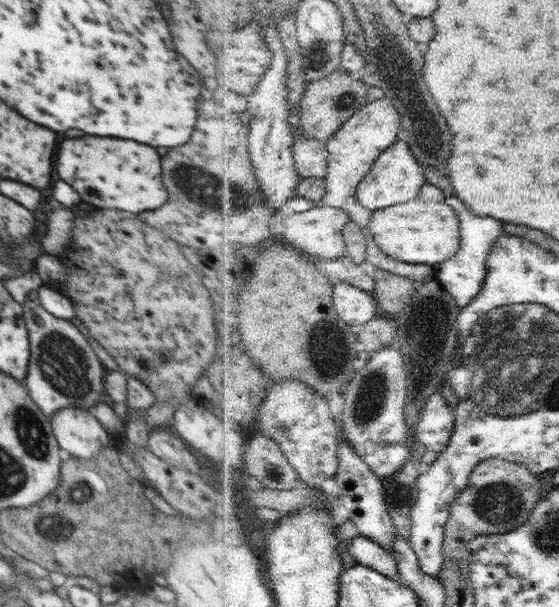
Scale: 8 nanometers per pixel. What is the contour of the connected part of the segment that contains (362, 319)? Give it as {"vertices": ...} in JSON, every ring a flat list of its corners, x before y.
{"vertices":[[351,282,336,285,336,308,343,319,360,330,378,316,376,297]]}

